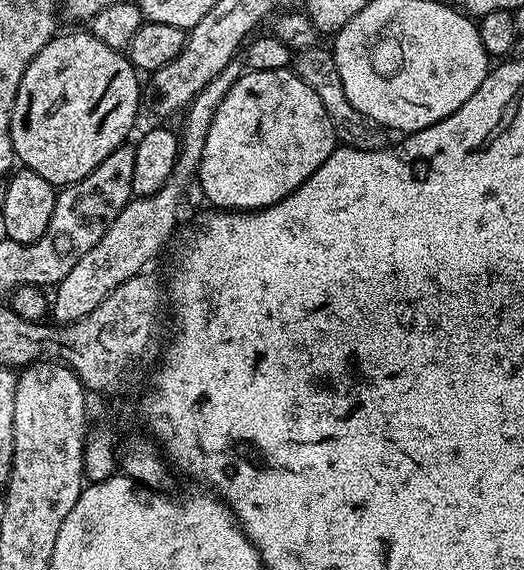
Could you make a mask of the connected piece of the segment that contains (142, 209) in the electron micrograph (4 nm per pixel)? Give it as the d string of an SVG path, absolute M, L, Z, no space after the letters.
M228 64L218 76L207 82L207 86L203 86L203 90L199 90L196 98L184 109L185 121L179 127L181 145L175 170L171 178L167 178L163 190L150 196L130 199L115 222L107 226L107 234L103 234L103 238L99 238L99 242L95 242L95 246L91 246L91 250L79 258L79 262L75 262L67 278L56 284L54 292L57 293L51 296L51 316L58 320L58 325L73 324L91 314L91 310L95 310L95 306L99 306L99 302L103 302L103 298L107 298L116 288L123 286L123 282L142 275L148 269L145 267L160 254L161 247L172 238L177 219L181 216L181 203L186 203L189 186L198 179L201 171L203 146L207 146L207 130L211 130L215 110L219 110L227 90L231 90L234 82L243 75L243 68L239 64Z

